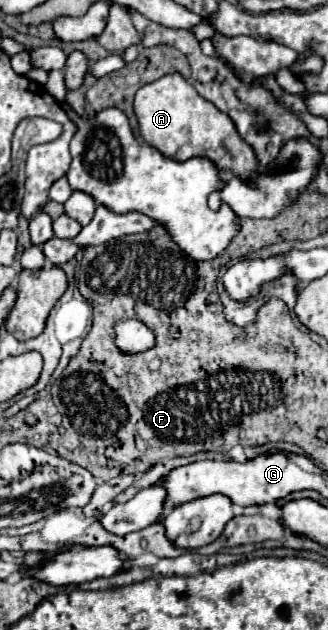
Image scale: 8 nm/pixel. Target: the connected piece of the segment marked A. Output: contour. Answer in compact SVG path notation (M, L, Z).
M178 72L142 86L134 98L134 114L140 126L140 136L164 158L184 162L192 156L208 156L218 168L230 170L236 176L248 178L256 172L256 156L252 148L240 140L230 116L204 100Z

